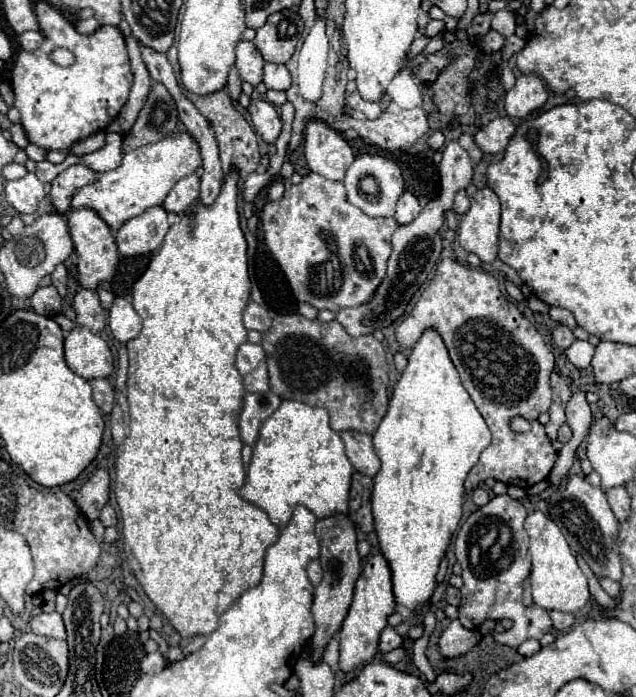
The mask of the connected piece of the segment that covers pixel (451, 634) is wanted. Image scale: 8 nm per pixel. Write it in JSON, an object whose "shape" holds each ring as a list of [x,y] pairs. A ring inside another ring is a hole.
{"shape":[[[451,620],[451,624],[447,626],[447,630],[443,632],[439,640],[439,652],[445,658],[463,656],[479,642],[479,638],[481,634],[477,630],[467,630],[461,626],[459,620]]]}

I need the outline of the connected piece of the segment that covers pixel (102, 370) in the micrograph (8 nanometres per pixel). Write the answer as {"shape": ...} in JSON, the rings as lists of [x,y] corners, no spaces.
{"shape":[[[75,326],[65,336],[65,360],[85,380],[109,378],[113,372],[113,354],[107,342],[83,326]]]}

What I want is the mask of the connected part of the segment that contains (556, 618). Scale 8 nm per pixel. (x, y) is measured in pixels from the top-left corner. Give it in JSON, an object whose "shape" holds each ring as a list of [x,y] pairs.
{"shape":[[[551,612],[551,620],[557,632],[567,632],[575,624],[575,616],[569,612]]]}

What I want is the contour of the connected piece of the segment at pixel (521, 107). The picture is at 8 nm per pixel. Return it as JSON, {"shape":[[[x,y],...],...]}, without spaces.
{"shape":[[[521,74],[517,84],[507,90],[504,109],[510,118],[526,119],[531,112],[539,110],[547,102],[547,88],[535,74]]]}

